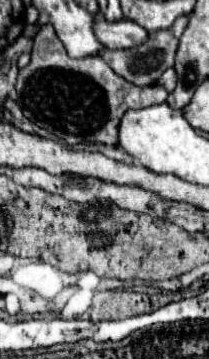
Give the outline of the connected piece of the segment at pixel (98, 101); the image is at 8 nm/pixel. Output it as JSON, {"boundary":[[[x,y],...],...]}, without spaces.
{"boundary":[[[41,25],[33,51],[31,63],[19,71],[17,93],[23,99],[17,103],[23,115],[35,125],[47,129],[69,145],[77,143],[105,143],[117,145],[119,121],[129,109],[145,109],[167,101],[167,91],[157,85],[139,87],[119,77],[101,57],[93,59],[71,59],[57,37],[53,25]]]}

